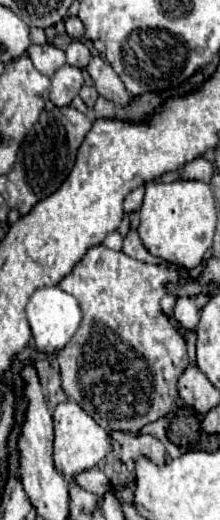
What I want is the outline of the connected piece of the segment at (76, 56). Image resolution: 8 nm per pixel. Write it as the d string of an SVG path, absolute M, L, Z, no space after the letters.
M73 41L65 53L67 53L67 63L79 69L85 69L91 59L91 53L83 41Z

